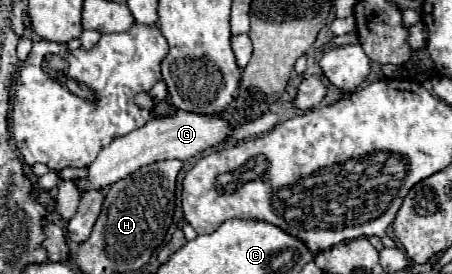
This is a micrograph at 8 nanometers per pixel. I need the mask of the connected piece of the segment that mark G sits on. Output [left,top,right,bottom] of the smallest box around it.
[78,112,232,190]

